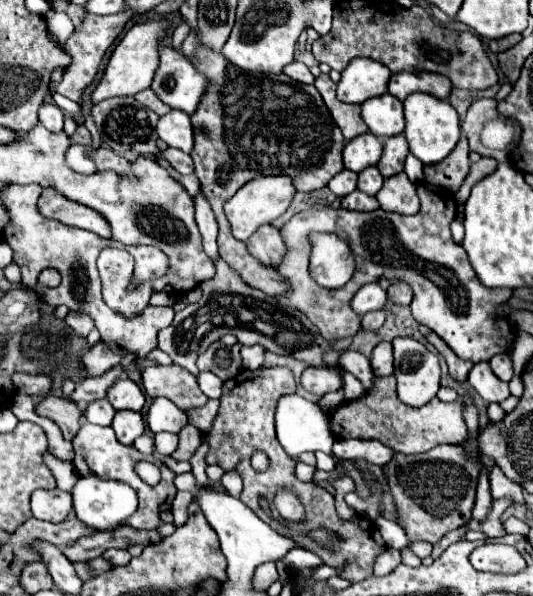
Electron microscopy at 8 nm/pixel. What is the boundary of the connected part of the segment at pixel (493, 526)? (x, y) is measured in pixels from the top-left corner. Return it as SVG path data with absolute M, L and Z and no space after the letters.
M496 505L496 507L488 513L488 517L486 517L484 521L470 519L468 525L466 525L466 529L468 529L468 531L482 531L486 537L502 537L502 535L506 535L506 531L504 531L504 527L502 527L502 521L500 521L502 511L504 511L504 507L498 507L498 505Z

